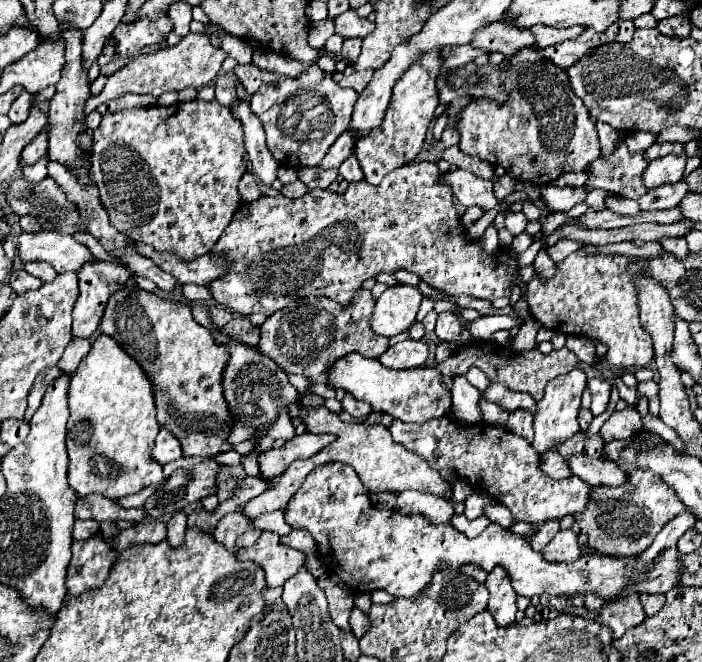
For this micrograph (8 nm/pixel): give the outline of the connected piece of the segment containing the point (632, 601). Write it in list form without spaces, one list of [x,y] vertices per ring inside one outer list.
[[[630,595],[616,603],[608,603],[600,611],[600,617],[598,617],[600,623],[604,623],[612,629],[614,639],[620,639],[624,635],[624,631],[640,625],[644,619],[646,619],[646,613],[640,605],[638,595]]]

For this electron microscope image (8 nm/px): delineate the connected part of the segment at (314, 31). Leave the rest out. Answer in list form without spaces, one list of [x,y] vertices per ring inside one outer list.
[[[324,19],[324,21],[312,23],[310,31],[308,31],[308,45],[312,49],[324,47],[330,35],[334,35],[334,23],[332,23],[332,19]]]

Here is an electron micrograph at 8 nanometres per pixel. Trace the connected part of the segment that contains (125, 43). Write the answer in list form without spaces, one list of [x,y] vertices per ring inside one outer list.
[[[162,13],[158,19],[138,19],[136,23],[120,23],[112,37],[116,39],[118,55],[136,55],[144,47],[160,45],[166,41],[172,31],[172,21],[168,13]]]

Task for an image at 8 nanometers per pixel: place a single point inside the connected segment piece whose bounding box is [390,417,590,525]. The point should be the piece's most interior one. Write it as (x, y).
(506, 467)

